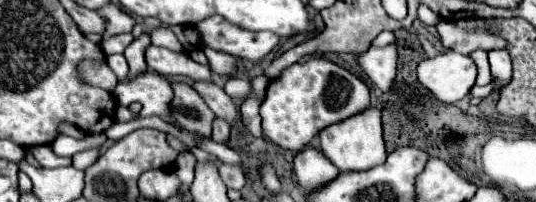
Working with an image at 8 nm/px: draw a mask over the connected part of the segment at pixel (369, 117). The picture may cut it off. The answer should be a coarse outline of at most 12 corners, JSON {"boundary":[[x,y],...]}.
{"boundary":[[378,108],[322,130],[340,172],[386,162]]}

